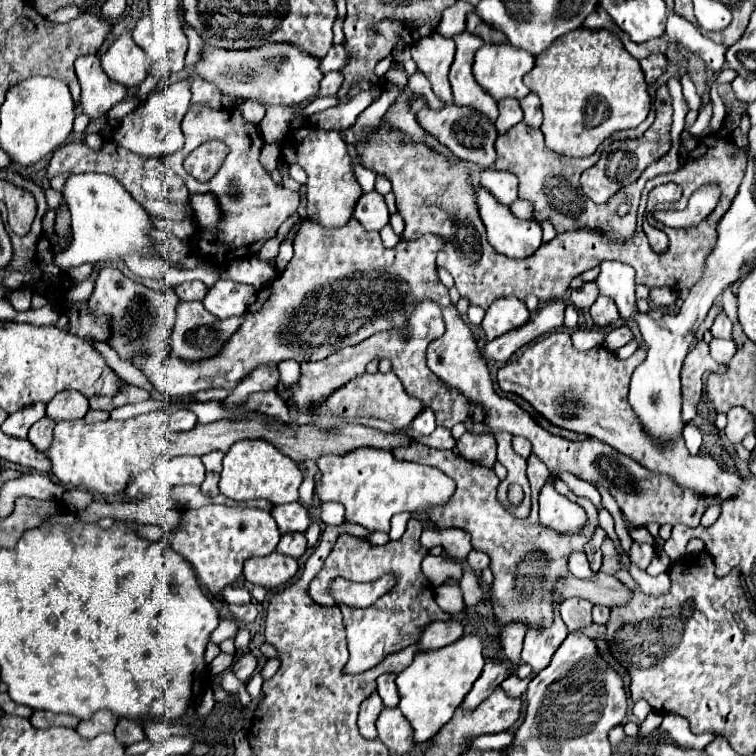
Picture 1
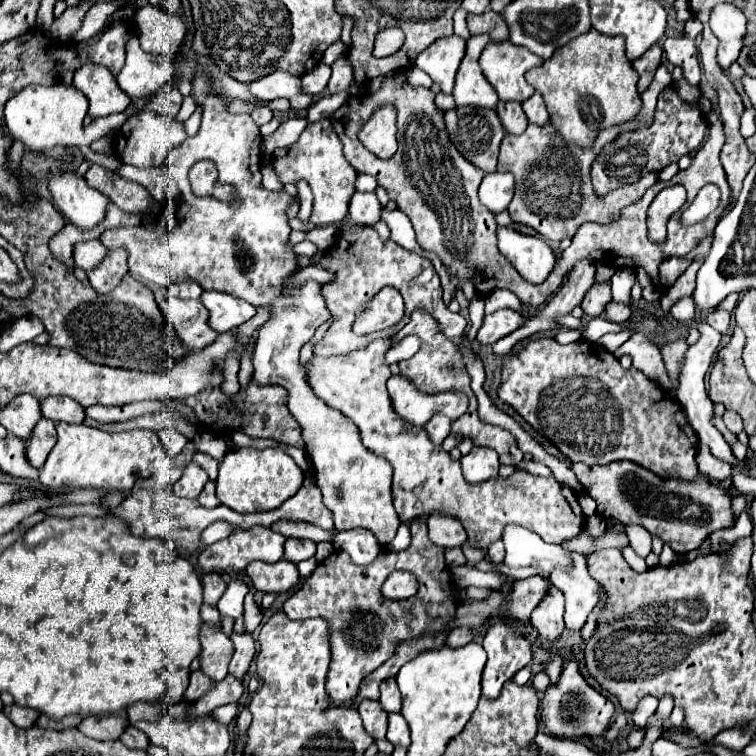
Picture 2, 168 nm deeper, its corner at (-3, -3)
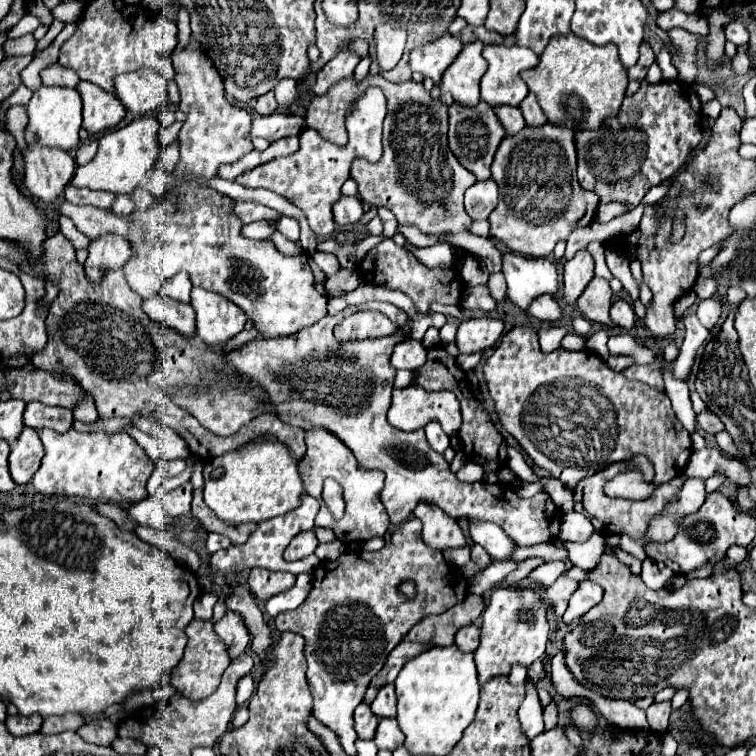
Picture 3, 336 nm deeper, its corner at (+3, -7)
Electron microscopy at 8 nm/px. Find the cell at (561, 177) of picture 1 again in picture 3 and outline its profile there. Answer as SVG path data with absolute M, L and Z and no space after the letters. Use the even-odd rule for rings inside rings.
M545 123L505 137L493 159L491 177L499 185L499 205L489 215L491 235L515 253L549 257L557 241L567 241L575 227L591 225L595 219L599 199L577 181L575 133L569 127Z

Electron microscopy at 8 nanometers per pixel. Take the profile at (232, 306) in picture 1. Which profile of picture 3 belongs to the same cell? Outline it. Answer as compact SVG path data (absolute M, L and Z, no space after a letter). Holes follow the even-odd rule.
M193 287L191 305L197 313L197 335L207 345L225 343L247 323L243 309L239 309L229 299L201 287Z

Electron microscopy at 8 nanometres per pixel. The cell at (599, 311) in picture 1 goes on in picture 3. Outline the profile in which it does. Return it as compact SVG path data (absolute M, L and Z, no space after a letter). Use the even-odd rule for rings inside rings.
M621 299L615 301L611 305L609 313L611 313L611 321L621 329L629 331L635 325L635 313L633 313L633 309L631 309L631 305L627 301L621 301Z

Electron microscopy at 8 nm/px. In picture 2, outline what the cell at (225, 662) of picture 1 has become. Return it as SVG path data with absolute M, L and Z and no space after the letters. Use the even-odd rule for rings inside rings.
M203 623L199 641L201 641L201 653L199 653L201 671L209 679L219 683L227 675L227 665L235 651L233 643L219 627L209 625L209 623Z

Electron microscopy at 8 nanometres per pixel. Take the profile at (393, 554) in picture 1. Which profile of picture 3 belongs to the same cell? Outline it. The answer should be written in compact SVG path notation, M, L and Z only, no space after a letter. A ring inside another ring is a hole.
M411 517L403 525L399 525L391 535L391 545L385 545L381 551L357 551L343 553L333 563L321 563L313 569L313 589L307 599L293 611L279 613L275 617L275 627L279 631L295 631L305 637L305 657L309 663L307 681L315 699L313 717L333 729L345 753L355 755L355 727L353 727L353 711L363 701L365 689L369 681L381 671L391 649L405 637L405 633L421 621L425 615L437 615L447 611L465 599L467 583L459 571L459 589L457 575L451 565L443 559L441 551L429 549L421 539L421 521ZM405 579L411 579L417 585L417 595L413 599L399 597L397 585Z

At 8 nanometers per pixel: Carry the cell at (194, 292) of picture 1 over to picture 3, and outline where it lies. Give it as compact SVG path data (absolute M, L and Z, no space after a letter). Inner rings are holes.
M181 271L179 275L175 275L169 283L163 285L161 293L165 293L167 297L173 297L177 301L183 301L183 303L189 303L189 293L191 293L191 281L189 281L189 275L185 275L185 271Z

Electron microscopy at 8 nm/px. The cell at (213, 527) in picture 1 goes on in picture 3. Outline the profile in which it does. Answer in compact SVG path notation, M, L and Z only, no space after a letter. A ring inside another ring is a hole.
M303 493L299 507L295 507L293 511L287 511L287 513L281 515L281 517L273 517L271 523L269 523L269 521L259 523L257 531L249 537L247 543L243 543L243 545L231 545L229 549L221 549L221 551L213 553L211 559L209 559L211 569L223 571L223 573L239 573L239 571L243 571L243 569L263 567L263 569L269 569L269 571L289 571L289 573L293 573L293 575L297 575L297 573L311 573L319 559L303 559L303 561L297 561L297 563L287 563L287 561L283 559L283 551L285 551L285 547L289 545L289 541L291 541L299 531L313 529L313 519L315 519L317 509L319 509L319 501L313 499L313 497L309 497L307 493Z

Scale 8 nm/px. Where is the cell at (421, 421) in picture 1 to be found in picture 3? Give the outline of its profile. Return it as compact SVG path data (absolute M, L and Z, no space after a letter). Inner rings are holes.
M435 421L425 425L425 433L427 433L427 441L429 441L431 449L435 449L437 453L443 453L449 447L449 437L441 429L441 425L437 425Z

